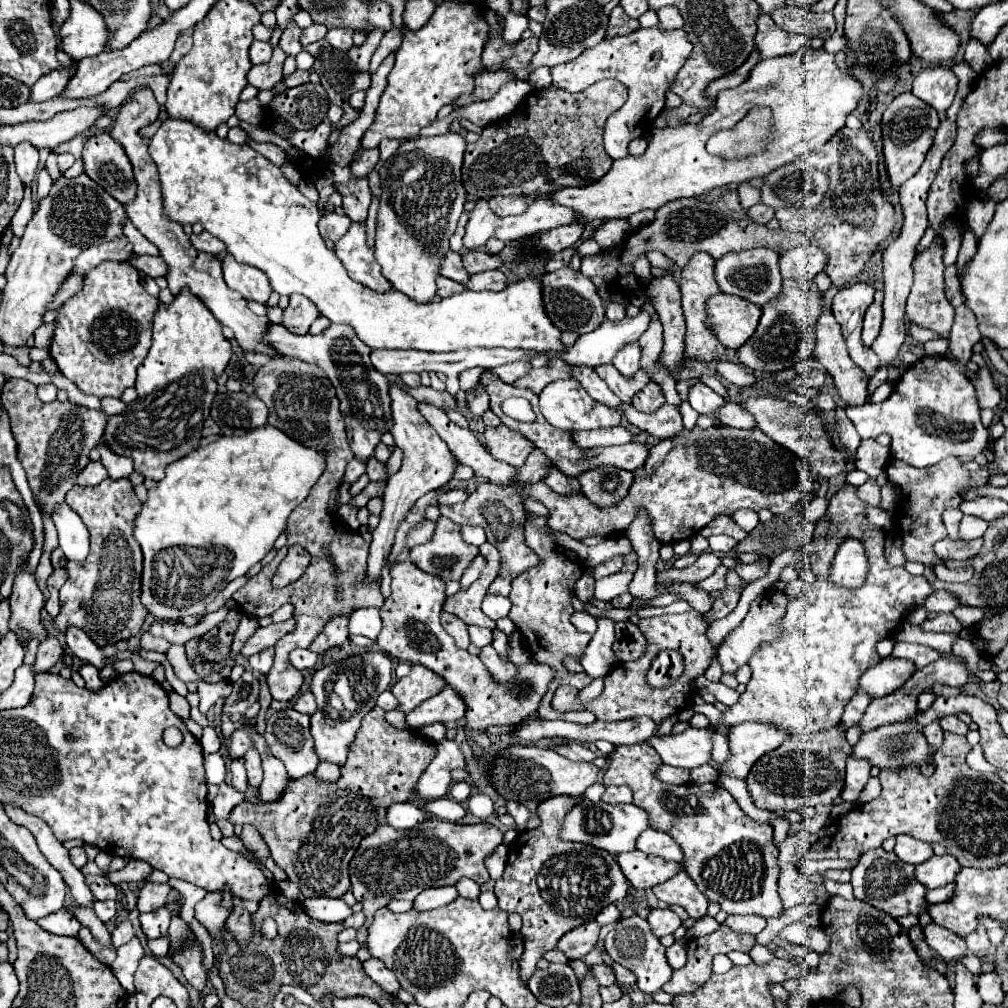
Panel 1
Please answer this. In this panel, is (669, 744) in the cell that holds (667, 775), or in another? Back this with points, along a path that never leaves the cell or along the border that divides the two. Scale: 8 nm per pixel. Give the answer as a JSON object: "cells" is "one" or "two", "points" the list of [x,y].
{"cells":"two","points":[[663,764],[690,770]]}

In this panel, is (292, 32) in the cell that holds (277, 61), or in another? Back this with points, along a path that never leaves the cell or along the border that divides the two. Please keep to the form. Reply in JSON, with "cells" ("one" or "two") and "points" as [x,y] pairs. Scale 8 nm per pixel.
{"cells":"two","points":[[279,44],[287,56]]}

